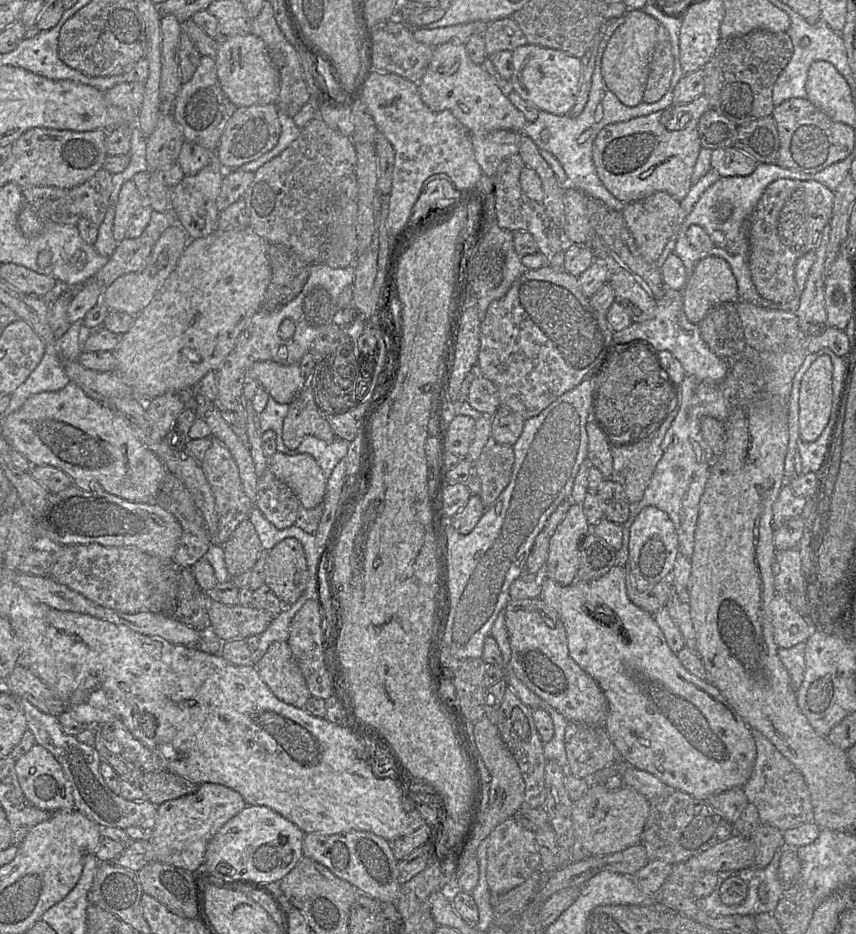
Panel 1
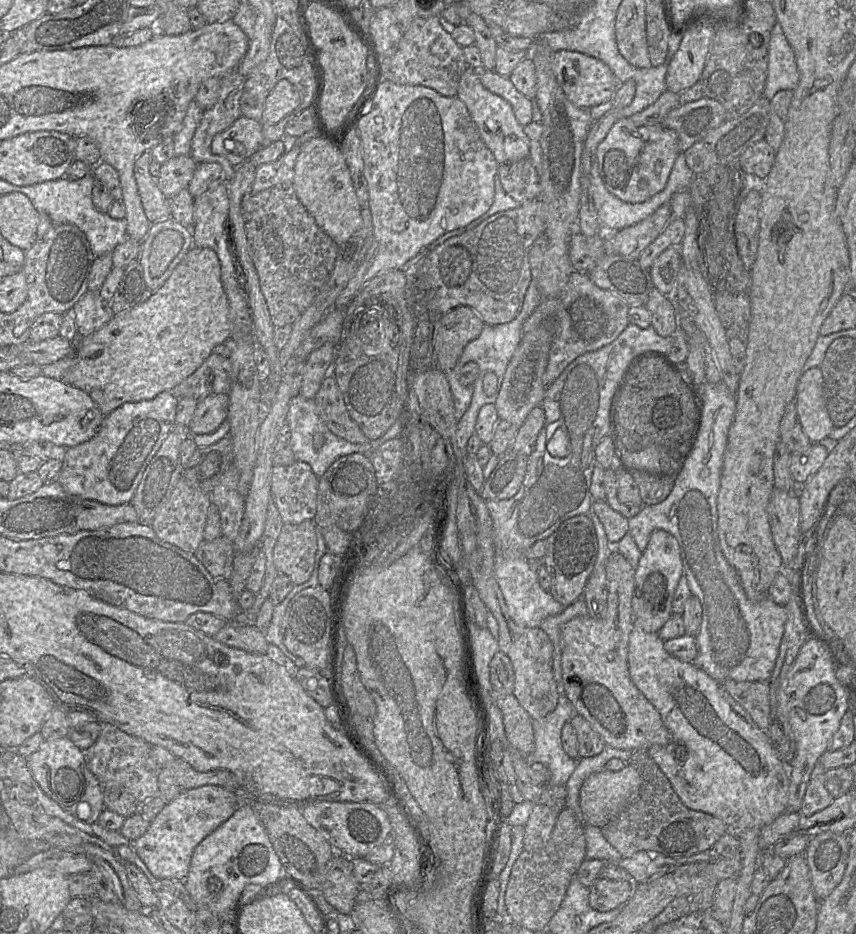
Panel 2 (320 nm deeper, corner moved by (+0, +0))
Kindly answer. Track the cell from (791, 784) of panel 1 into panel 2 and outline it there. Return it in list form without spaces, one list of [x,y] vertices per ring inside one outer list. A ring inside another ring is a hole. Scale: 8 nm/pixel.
[[[818,761],[811,772],[800,809],[805,816],[827,808],[834,800],[824,784],[825,772],[826,769]]]

